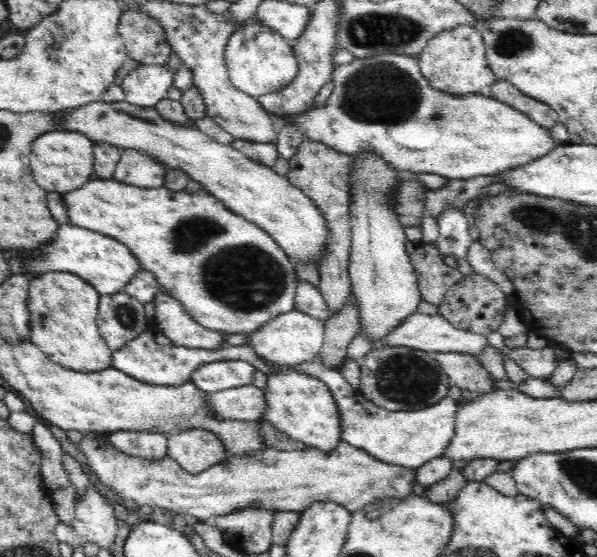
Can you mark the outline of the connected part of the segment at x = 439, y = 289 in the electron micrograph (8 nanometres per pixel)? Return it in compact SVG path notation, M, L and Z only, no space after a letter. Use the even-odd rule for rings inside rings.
M419 241L414 252L408 255L418 277L418 288L423 299L439 307L445 294L465 275L447 266L435 243Z

